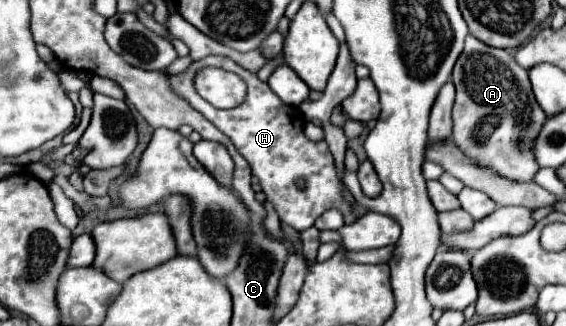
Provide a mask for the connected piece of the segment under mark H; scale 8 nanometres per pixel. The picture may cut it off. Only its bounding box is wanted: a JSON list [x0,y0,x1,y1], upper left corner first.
[170,56,354,232]

